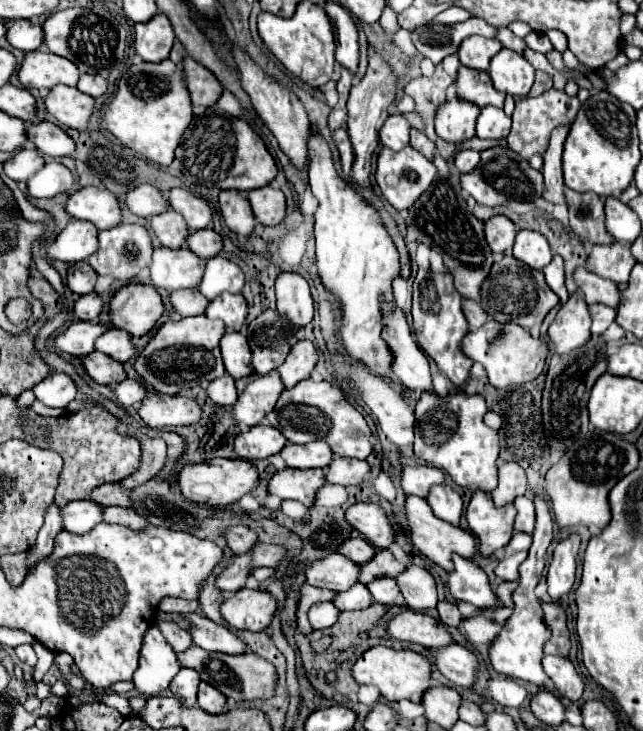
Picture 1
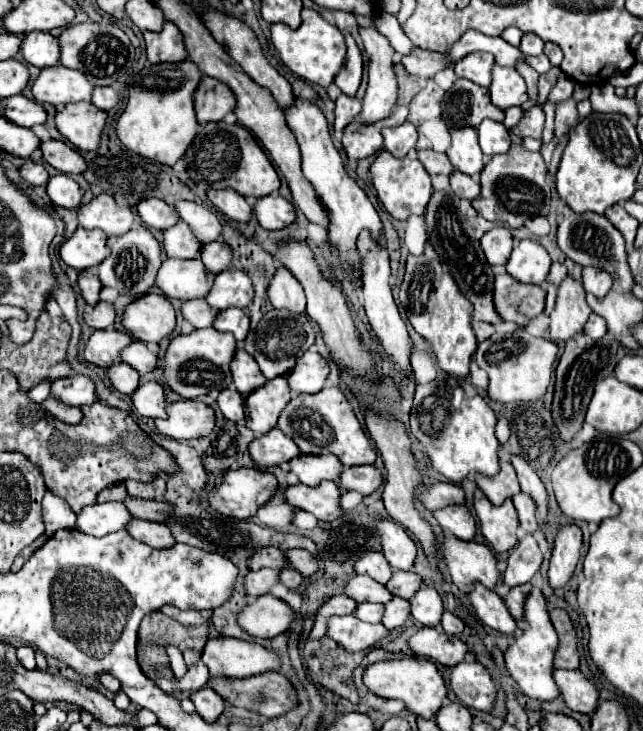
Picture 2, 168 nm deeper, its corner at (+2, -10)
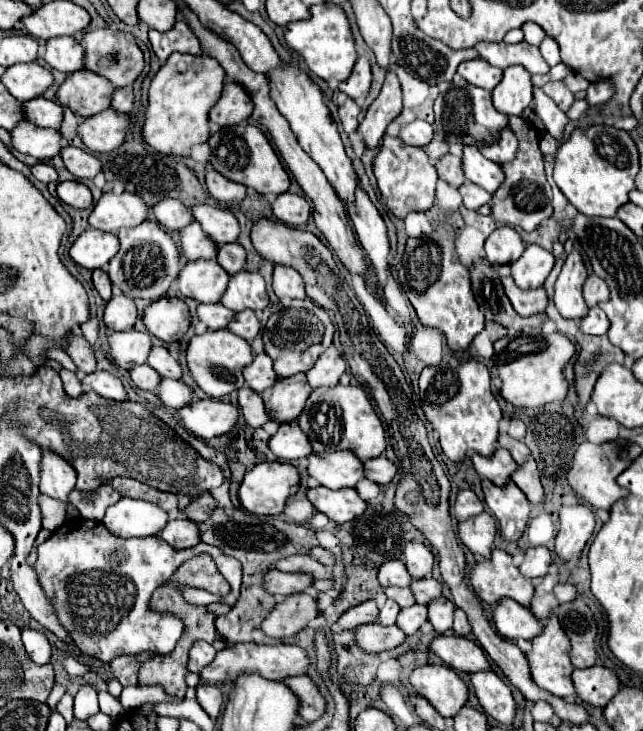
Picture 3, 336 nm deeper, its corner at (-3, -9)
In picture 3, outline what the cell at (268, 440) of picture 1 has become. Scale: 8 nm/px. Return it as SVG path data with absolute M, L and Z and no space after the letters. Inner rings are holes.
M295 421L281 423L279 431L269 439L269 449L279 461L295 461L311 455L309 439L305 437L305 433L301 433Z

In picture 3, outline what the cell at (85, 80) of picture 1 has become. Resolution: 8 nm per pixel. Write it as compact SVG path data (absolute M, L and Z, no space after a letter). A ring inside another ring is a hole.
M119 87L113 91L111 107L121 113L129 113L133 107L133 89L131 87Z

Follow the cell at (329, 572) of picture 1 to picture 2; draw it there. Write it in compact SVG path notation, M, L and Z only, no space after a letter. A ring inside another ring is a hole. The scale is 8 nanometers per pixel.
M354 576L348 580L344 594L348 594L350 598L354 598L356 602L390 602L394 598L394 594L380 582L368 578L368 576Z

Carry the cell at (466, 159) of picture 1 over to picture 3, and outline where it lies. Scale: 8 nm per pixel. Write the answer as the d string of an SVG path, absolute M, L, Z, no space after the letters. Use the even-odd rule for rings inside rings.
M471 181L463 183L463 185L459 187L459 193L461 193L463 205L465 205L467 209L479 209L481 205L485 205L485 203L491 199L491 193L487 193L485 189L473 185Z

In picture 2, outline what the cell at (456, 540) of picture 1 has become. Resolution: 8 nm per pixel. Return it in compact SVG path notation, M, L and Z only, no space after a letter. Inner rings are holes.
M446 532L440 554L448 566L452 582L460 592L470 594L476 582L484 584L490 590L496 588L496 582L500 578L498 558L488 546L480 542L464 542Z

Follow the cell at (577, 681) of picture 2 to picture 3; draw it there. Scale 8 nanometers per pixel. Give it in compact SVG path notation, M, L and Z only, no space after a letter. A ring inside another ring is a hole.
M593 665L589 669L579 669L579 671L575 669L571 679L579 701L591 707L605 707L621 687L615 673L601 665Z

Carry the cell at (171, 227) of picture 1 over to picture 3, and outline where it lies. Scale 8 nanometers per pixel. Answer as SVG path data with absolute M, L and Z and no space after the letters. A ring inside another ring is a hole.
M197 221L189 223L181 231L181 253L191 259L215 259L217 245L203 233Z

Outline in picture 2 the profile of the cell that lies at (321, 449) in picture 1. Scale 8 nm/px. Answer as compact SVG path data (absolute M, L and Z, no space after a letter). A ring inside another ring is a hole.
M334 454L322 456L296 456L288 462L290 472L294 472L302 484L318 486L322 480L334 480L342 474L342 462Z

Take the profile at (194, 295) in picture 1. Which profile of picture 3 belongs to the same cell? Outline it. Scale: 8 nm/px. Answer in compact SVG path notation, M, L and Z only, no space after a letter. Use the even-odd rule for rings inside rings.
M211 303L211 305L199 305L197 307L199 321L203 321L211 331L227 327L227 323L233 319L233 315L235 313L221 303Z

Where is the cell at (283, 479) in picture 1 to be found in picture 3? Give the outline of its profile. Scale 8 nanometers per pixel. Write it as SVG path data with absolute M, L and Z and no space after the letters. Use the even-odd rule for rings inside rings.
M327 487L307 489L307 499L313 503L317 511L325 513L335 523L353 521L357 515L365 511L365 501L351 487L337 491L331 491Z

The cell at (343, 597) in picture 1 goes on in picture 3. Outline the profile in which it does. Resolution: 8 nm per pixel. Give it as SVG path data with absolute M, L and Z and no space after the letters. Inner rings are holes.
M385 601L385 605L379 609L379 615L377 615L377 621L381 623L381 625L393 625L395 623L395 619L397 619L397 613L399 613L399 605L395 603L395 601Z

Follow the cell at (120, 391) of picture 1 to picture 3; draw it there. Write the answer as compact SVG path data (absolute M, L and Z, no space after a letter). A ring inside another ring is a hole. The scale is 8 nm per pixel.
M161 379L155 395L161 399L161 405L169 409L181 409L193 401L193 389L175 379Z

